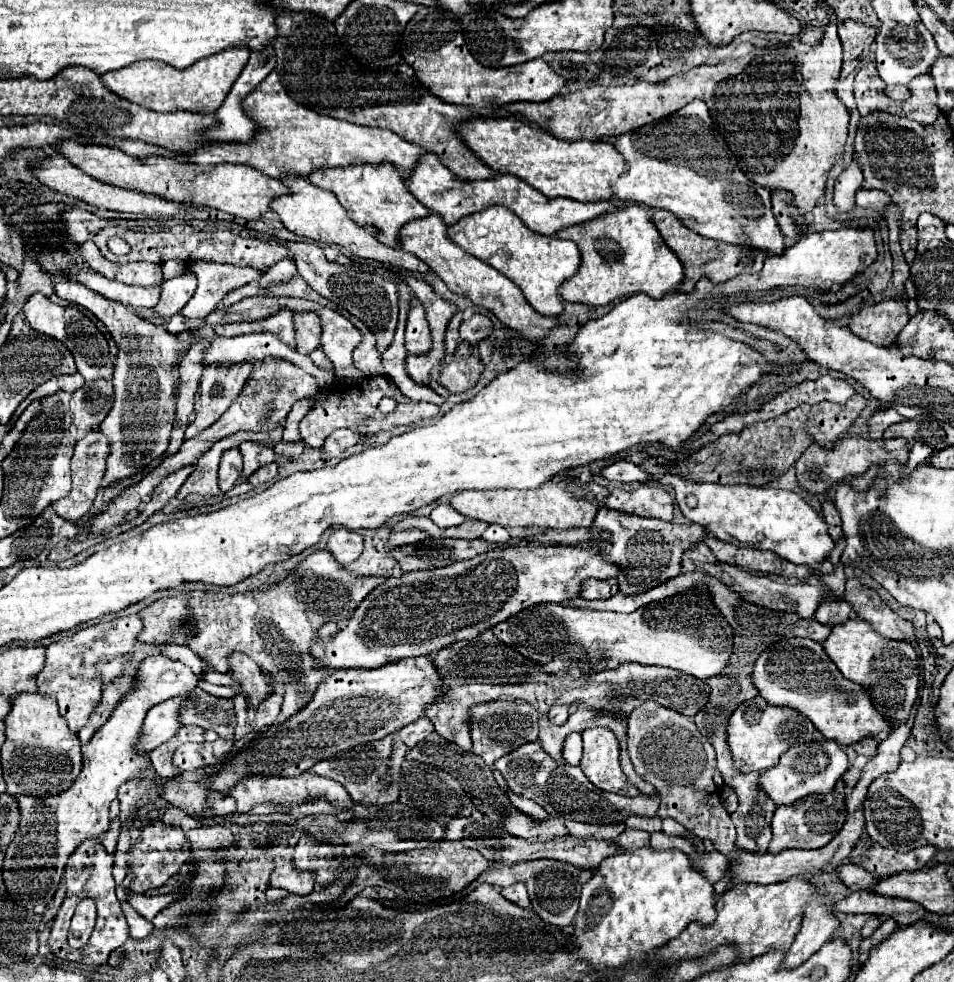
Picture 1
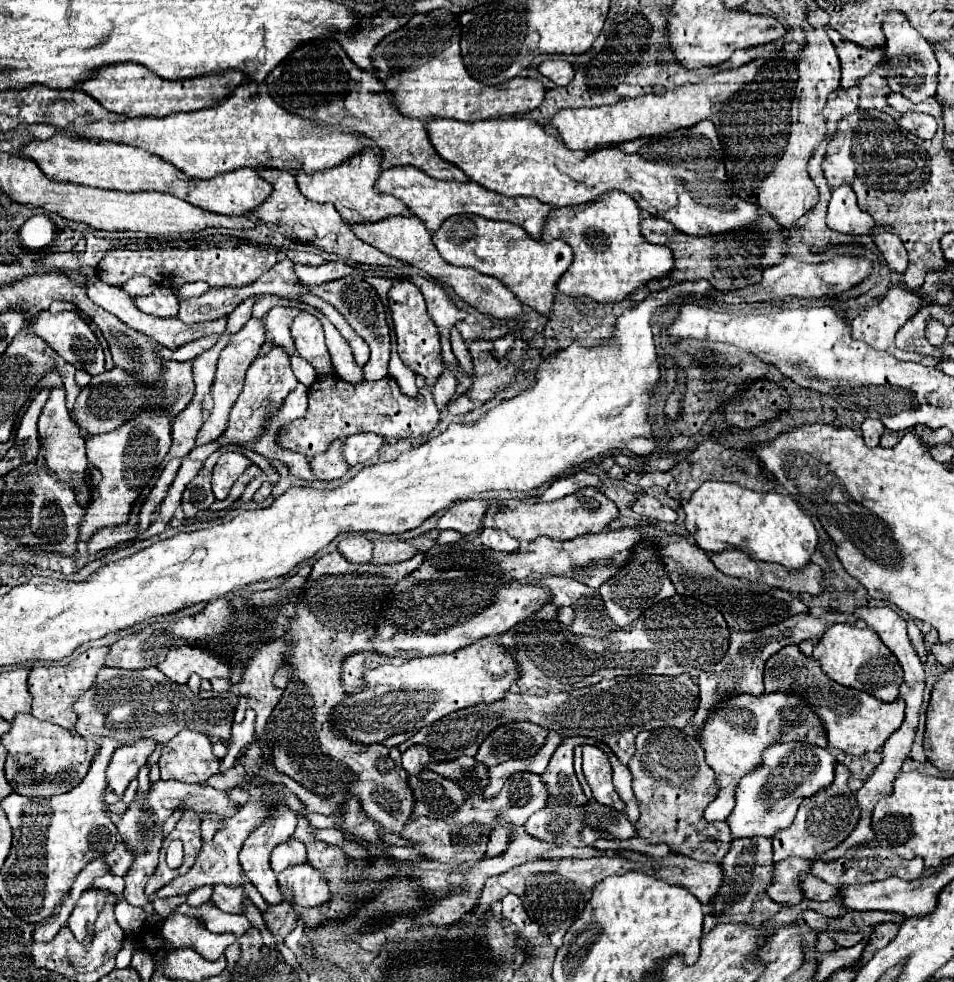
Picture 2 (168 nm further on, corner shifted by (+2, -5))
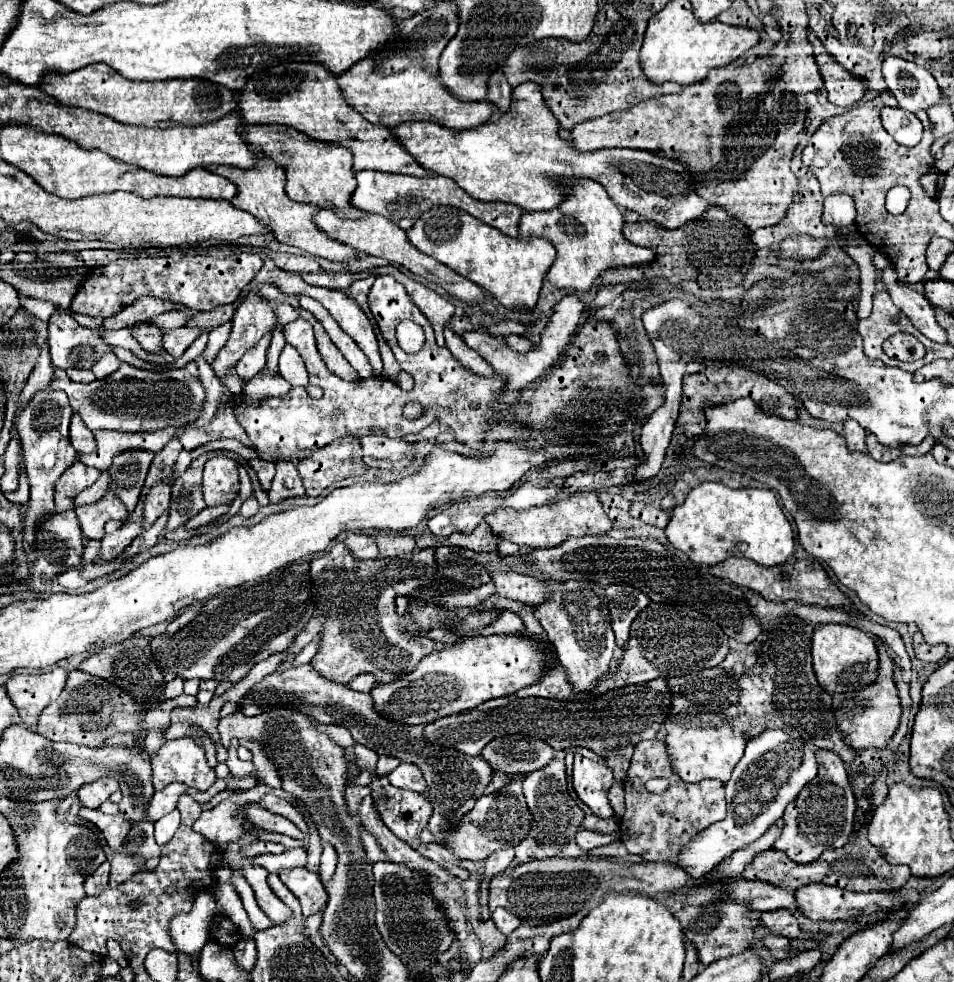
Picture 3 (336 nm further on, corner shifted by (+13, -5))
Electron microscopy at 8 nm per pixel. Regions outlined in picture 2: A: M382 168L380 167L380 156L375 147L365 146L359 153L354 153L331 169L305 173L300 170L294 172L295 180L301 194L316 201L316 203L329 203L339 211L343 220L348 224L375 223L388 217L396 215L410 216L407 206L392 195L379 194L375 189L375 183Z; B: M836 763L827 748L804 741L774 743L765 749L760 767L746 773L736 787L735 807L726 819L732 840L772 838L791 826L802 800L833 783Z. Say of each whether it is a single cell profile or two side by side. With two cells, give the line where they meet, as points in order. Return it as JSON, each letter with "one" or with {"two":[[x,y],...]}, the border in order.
{"A":"one","B":"one"}

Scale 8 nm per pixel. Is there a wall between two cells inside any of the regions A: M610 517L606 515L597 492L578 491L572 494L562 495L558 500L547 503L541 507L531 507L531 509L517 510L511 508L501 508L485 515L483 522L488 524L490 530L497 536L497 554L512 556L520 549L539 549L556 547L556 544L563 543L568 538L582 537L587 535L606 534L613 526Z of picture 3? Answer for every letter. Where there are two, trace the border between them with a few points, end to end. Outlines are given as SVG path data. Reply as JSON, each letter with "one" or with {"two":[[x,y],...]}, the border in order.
{"A":{"two":[[497,536],[511,540],[520,548]]}}

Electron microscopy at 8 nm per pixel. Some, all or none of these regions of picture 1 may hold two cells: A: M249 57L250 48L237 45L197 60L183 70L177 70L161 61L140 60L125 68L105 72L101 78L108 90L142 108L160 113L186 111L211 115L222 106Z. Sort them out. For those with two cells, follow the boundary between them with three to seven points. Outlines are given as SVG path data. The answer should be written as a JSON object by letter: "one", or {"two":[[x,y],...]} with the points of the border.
{"A":"one"}

